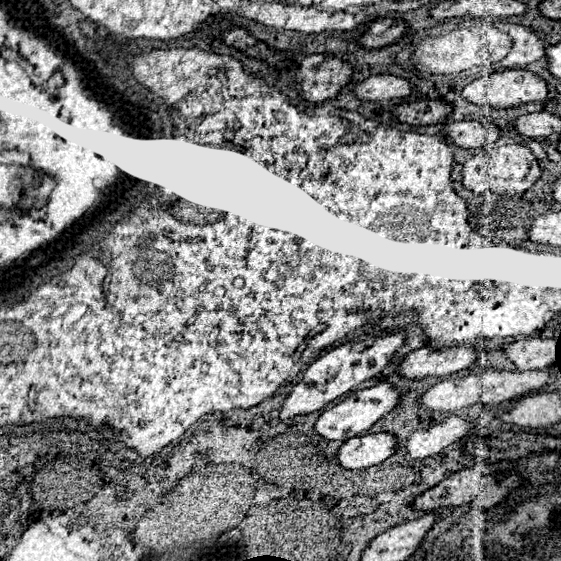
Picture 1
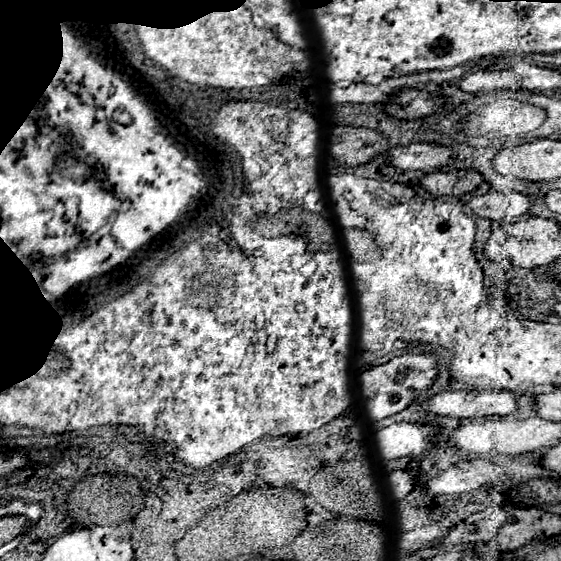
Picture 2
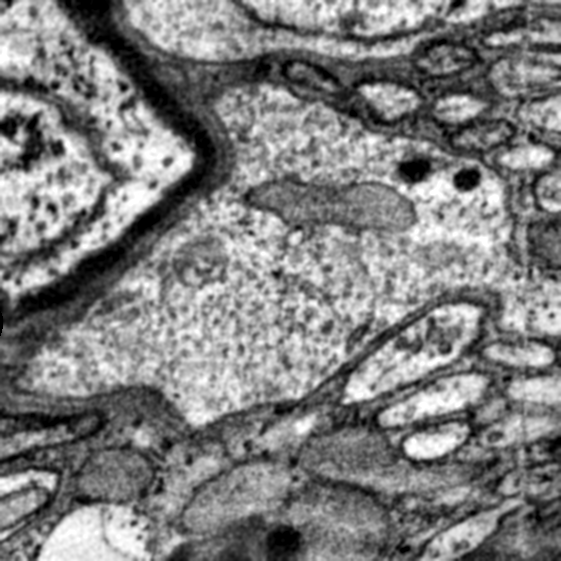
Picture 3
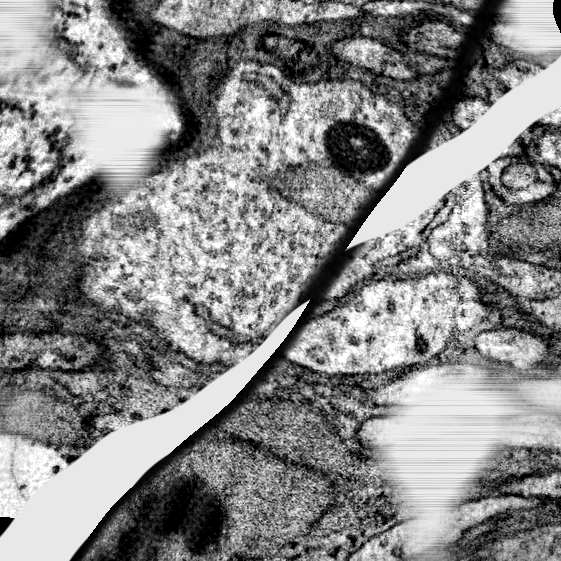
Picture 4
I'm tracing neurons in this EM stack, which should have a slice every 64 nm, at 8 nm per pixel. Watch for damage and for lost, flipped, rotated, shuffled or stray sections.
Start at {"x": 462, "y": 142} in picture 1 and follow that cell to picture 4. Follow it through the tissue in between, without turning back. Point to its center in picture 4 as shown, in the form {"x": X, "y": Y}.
{"x": 470, "y": 113}

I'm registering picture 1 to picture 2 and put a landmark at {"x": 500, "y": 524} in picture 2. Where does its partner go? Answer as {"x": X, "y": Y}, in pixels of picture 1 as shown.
{"x": 484, "y": 483}

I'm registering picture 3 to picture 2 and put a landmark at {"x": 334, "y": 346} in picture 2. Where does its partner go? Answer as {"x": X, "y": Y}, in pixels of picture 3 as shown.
{"x": 318, "y": 316}

